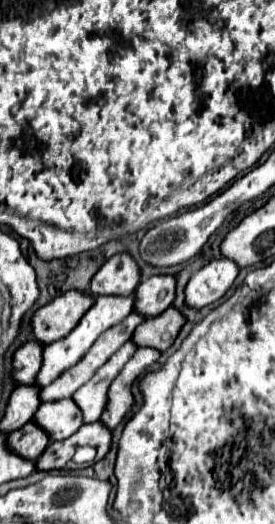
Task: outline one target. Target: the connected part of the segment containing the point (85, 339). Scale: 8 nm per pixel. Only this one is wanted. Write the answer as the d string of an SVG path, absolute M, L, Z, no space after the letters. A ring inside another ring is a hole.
M133 294L131 296L101 296L101 298L95 298L95 304L91 306L89 312L85 312L85 316L79 320L79 324L71 330L71 334L67 334L65 338L45 346L45 350L43 350L43 366L41 366L41 370L37 374L37 380L35 380L37 386L51 384L61 372L65 372L67 368L75 366L89 352L93 342L105 330L109 330L111 326L119 324L121 320L125 320L133 312L133 306L135 306L135 296Z

